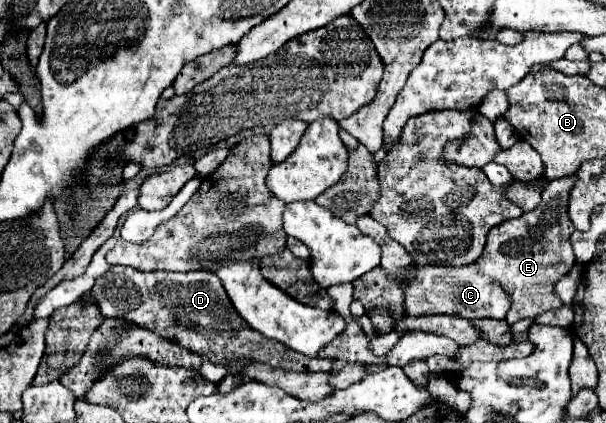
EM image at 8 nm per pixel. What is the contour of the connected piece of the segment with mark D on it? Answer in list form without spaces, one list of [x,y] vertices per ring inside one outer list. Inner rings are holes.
[[[117,265],[97,279],[91,289],[91,297],[99,305],[103,317],[119,317],[129,319],[131,323],[141,323],[141,327],[157,331],[173,343],[181,343],[181,347],[209,357],[213,363],[229,367],[231,373],[235,371],[233,363],[229,363],[229,355],[237,355],[237,367],[241,367],[241,363],[259,361],[285,371],[331,371],[331,359],[301,355],[275,339],[265,339],[261,333],[253,331],[233,311],[221,281],[211,271],[197,271],[197,275],[191,277],[191,273],[143,273],[133,267]],[[181,319],[193,321],[193,327],[173,331],[171,323]]]

